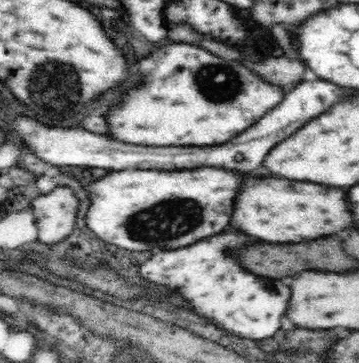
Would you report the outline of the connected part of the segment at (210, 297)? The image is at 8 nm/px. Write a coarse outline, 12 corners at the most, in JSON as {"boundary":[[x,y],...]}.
{"boundary":[[240,232],[158,252],[138,274],[250,340],[274,336],[278,282],[220,256]]}

